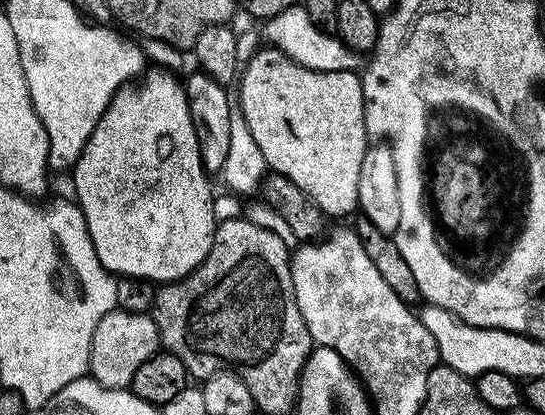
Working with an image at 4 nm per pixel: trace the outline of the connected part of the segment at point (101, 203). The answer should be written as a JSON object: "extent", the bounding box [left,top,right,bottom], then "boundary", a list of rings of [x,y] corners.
{"extent":[72,69,216,283],"boundary":[[[152,69],[137,83],[130,83],[119,89],[117,95],[110,101],[110,106],[104,111],[100,123],[96,123],[88,143],[82,148],[82,156],[72,167],[75,193],[73,196],[76,198],[76,204],[82,210],[86,220],[86,230],[92,239],[92,247],[96,251],[100,263],[110,274],[117,275],[119,278],[137,279],[139,282],[169,283],[187,277],[208,255],[208,251],[214,242],[216,216],[214,217],[214,197],[210,194],[211,178],[200,159],[200,147],[196,139],[196,131],[192,127],[190,104],[186,98],[183,82],[181,80],[177,81],[170,73],[161,73],[158,69]]]}

